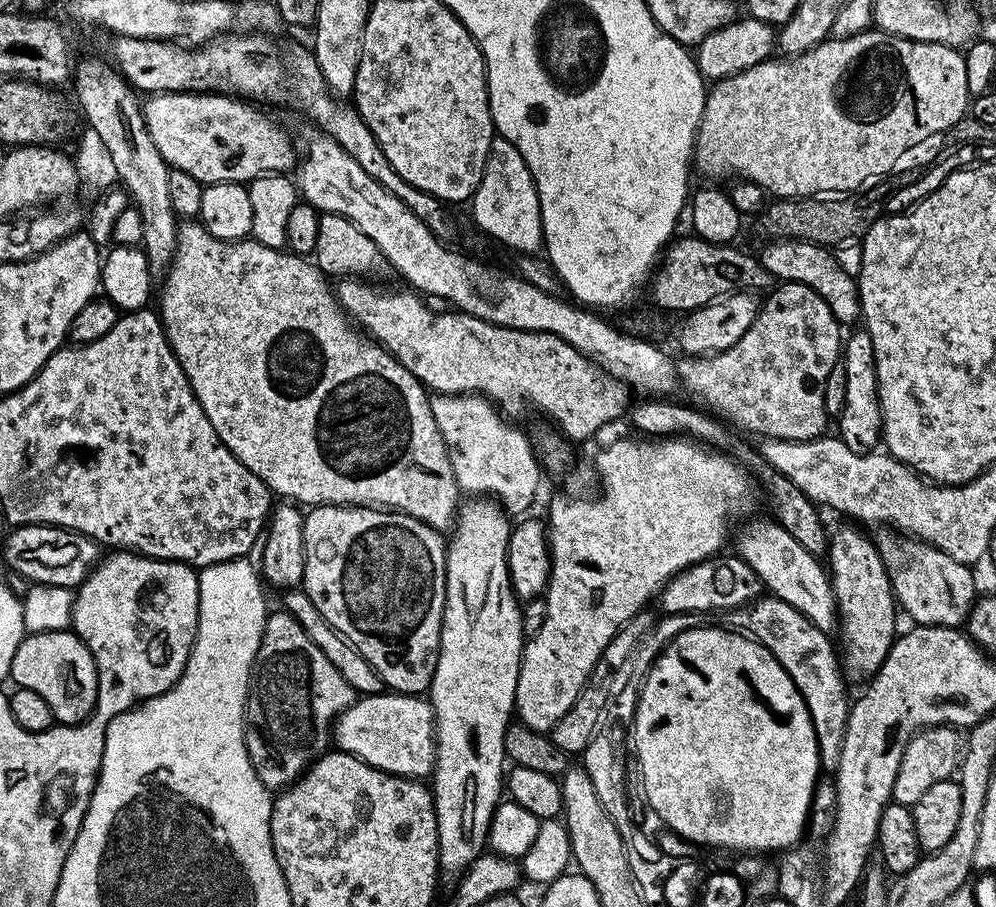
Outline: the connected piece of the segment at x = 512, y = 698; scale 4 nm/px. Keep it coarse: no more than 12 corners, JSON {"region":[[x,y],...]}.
{"region":[[461,503],[430,703],[440,866],[485,851],[526,637],[513,525]]}

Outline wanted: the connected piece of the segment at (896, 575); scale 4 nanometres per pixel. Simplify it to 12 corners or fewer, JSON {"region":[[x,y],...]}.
{"region":[[903,534],[879,537],[892,595],[917,625],[960,628],[969,565]]}

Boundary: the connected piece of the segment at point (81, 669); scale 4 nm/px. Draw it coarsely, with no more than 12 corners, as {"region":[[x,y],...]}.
{"region":[[71,630],[25,635],[11,683],[46,698],[53,721],[83,724],[98,674]]}

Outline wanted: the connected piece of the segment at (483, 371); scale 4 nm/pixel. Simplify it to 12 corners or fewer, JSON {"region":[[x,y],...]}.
{"region":[[341,284],[345,313],[425,389],[533,404],[572,442],[630,388],[552,333]]}

